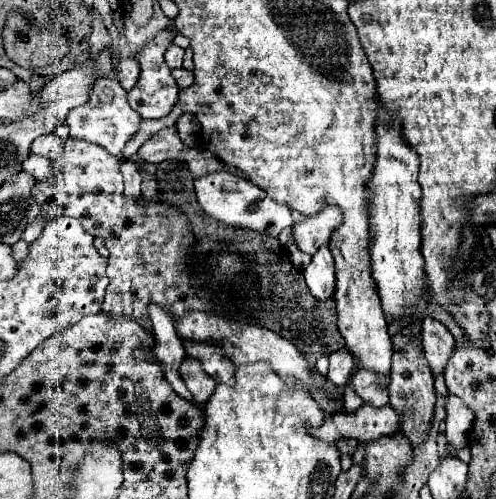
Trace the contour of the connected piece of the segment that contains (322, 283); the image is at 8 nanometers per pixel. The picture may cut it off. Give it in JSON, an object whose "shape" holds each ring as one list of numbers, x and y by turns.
{"shape":[[322,245,312,255,310,265,304,269,304,279,308,283,310,293,316,299,328,299,334,293,334,259,328,245]]}

